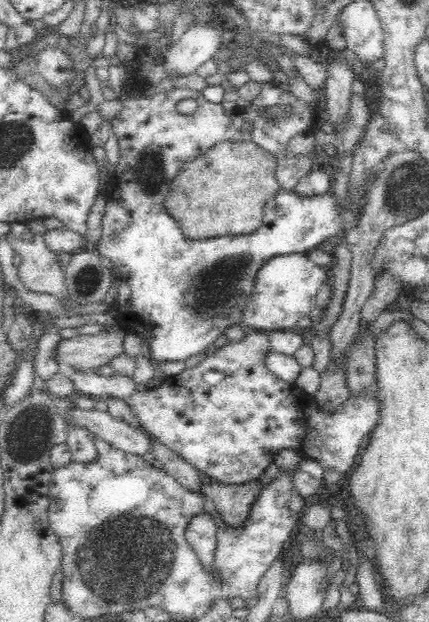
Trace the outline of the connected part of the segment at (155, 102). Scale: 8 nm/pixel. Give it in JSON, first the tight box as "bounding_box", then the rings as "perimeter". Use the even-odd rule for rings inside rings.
{"bounding_box":[95,66,379,363],"perimeter":[[[140,66],[126,68],[128,75],[131,76],[130,81],[136,82],[124,83],[121,93],[116,95],[121,108],[111,119],[111,133],[117,136],[120,159],[115,167],[115,174],[110,179],[113,188],[107,191],[101,239],[95,249],[102,258],[111,260],[113,266],[120,271],[118,284],[110,299],[117,311],[117,321],[120,325],[143,340],[146,354],[153,363],[159,360],[183,361],[212,346],[231,325],[240,323],[243,306],[252,292],[257,271],[267,259],[291,253],[306,254],[323,241],[342,237],[343,233],[359,225],[370,188],[373,188],[375,171],[379,173],[379,165],[366,175],[362,185],[363,197],[355,205],[349,193],[345,205],[341,205],[341,199],[337,199],[335,193],[301,195],[294,189],[281,189],[267,201],[263,224],[256,231],[211,239],[190,239],[183,234],[179,223],[171,216],[166,206],[172,194],[173,181],[179,177],[179,169],[186,163],[203,155],[215,144],[239,139],[242,137],[241,132],[235,129],[231,117],[227,116],[221,104],[207,100],[202,91],[195,91],[189,87],[175,87],[167,91],[158,91],[149,97],[133,97],[133,91],[143,93],[148,86],[139,72]],[[181,99],[197,101],[197,108],[191,115],[183,115],[177,111]]]}

